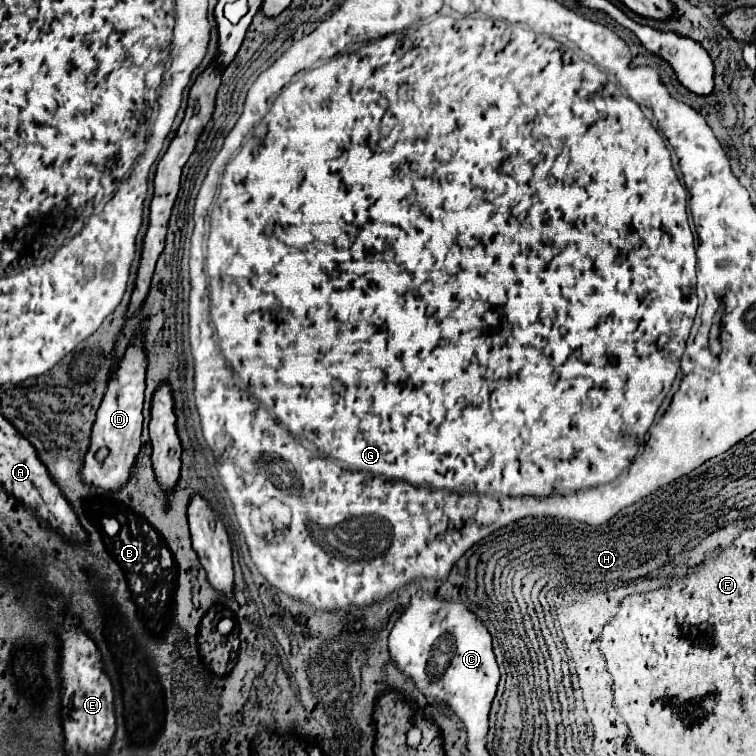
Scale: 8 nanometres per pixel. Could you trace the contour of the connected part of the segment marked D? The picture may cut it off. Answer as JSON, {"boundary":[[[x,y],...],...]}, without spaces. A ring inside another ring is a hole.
{"boundary":[[[138,336],[136,340],[130,342],[124,360],[116,366],[108,380],[108,390],[104,394],[104,400],[98,408],[98,416],[94,422],[92,430],[92,444],[90,450],[84,456],[84,464],[80,468],[82,480],[88,486],[98,486],[104,490],[118,490],[130,480],[130,470],[134,468],[136,456],[140,452],[142,440],[142,402],[144,402],[144,378],[146,378],[146,348],[144,348],[144,338]],[[100,448],[106,448],[108,454],[104,460],[96,458],[96,452]]]}

